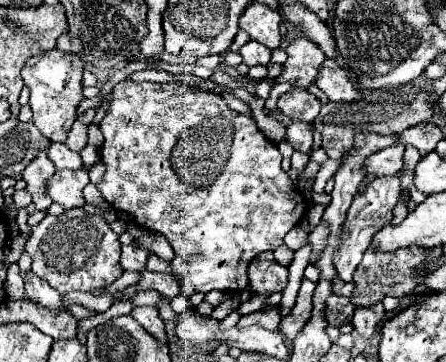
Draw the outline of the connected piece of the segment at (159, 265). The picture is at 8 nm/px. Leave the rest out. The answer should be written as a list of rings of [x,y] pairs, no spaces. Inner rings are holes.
[[[151,253],[149,255],[149,259],[147,259],[147,271],[161,271],[161,273],[171,273],[171,269],[169,269],[171,265],[167,263],[167,261],[163,261],[163,259],[159,259],[155,253]]]

